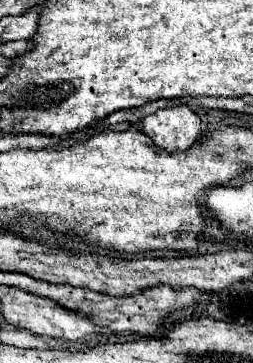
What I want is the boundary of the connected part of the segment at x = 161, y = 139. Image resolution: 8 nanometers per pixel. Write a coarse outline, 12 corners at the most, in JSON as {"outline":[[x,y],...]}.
{"outline":[[187,105],[143,119],[143,131],[169,153],[189,149],[201,121]]}

